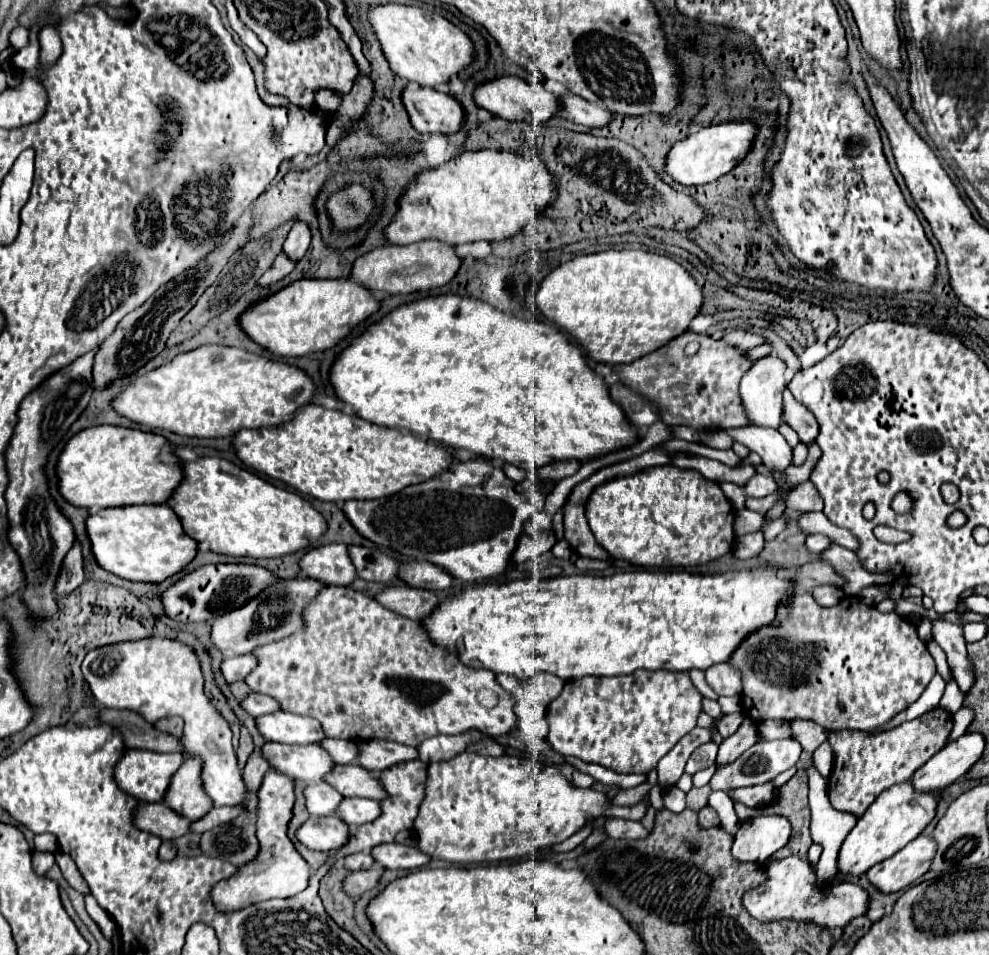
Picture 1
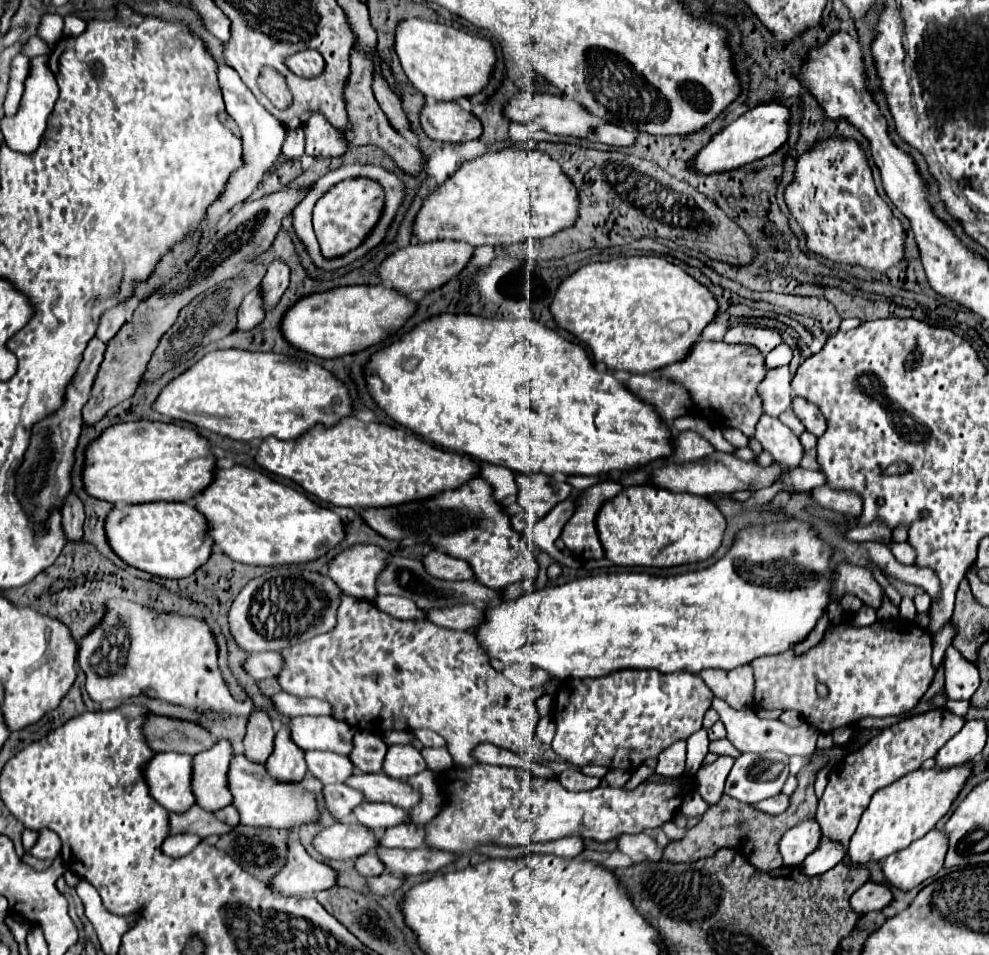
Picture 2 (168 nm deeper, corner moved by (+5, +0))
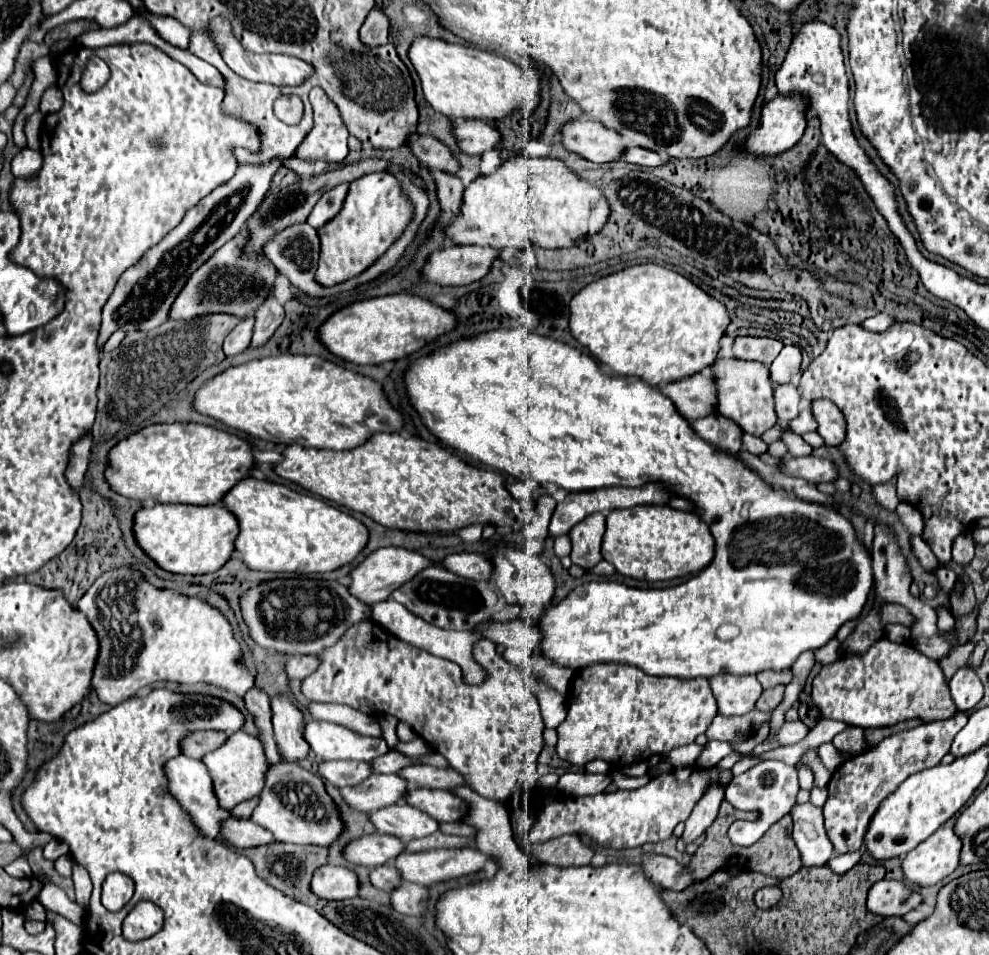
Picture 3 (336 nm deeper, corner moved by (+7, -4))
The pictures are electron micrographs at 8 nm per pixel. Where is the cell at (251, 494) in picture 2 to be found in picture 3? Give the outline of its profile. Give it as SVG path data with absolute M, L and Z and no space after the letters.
M245 478L223 502L239 518L241 532L235 550L253 570L291 574L333 572L351 564L369 542L369 530L357 518L321 498L295 492L283 484Z

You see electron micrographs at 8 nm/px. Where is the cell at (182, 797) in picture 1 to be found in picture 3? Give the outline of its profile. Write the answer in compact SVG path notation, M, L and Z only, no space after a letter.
M243 730L233 732L223 746L219 746L217 750L205 754L203 762L209 768L209 774L211 774L213 786L215 786L215 794L217 794L217 798L219 798L219 802L225 810L231 810L239 802L261 794L261 790L265 786L267 770L271 766L265 758L261 740L257 736L251 736L251 734L243 732Z

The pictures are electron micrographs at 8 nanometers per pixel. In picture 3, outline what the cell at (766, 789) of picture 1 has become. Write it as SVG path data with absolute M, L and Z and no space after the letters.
M797 804L791 810L793 840L801 852L803 866L823 866L833 858L833 844L823 828L823 810L807 804Z

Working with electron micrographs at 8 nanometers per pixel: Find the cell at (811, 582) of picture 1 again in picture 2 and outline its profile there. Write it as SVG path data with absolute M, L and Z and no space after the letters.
M837 564L835 570L837 570L835 582L829 590L831 602L839 602L845 594L855 594L865 604L879 608L883 590L867 568L861 568L855 564Z

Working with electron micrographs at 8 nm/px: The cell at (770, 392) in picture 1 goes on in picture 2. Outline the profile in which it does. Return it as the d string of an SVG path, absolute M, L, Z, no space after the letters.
M787 366L767 370L765 378L757 386L765 414L779 416L781 412L791 408L793 392L791 392L789 382L791 382L791 374L789 374Z

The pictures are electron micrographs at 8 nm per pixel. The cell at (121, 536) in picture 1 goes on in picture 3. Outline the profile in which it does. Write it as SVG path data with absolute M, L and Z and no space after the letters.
M155 504L135 514L135 536L139 546L163 568L173 574L207 574L219 570L233 554L233 542L239 536L239 520L223 504L191 506L191 504Z

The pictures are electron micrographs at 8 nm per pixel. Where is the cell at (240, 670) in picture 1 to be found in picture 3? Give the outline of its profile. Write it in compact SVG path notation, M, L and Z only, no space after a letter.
M295 654L287 660L285 664L285 670L287 670L287 676L289 678L307 678L309 674L313 674L319 666L319 658L317 656L305 656L305 654Z

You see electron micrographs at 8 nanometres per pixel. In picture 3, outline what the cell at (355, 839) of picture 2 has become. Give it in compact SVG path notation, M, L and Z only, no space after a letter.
M375 832L375 834L363 836L347 844L343 856L351 864L363 864L367 868L377 868L377 866L387 864L389 860L395 860L403 852L405 852L405 842L401 842L399 838Z

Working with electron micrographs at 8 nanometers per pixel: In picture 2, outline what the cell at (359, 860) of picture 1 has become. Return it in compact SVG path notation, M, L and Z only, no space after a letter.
M363 854L363 856L359 856L357 860L355 860L355 870L361 874L361 876L375 876L375 874L381 874L385 868L383 868L383 864L379 862L379 858L377 856L373 856L373 854Z

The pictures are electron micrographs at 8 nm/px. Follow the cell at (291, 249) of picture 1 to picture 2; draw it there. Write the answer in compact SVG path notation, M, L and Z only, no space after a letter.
M277 258L269 264L267 274L261 282L263 298L265 298L265 310L273 308L279 302L279 298L287 286L289 286L289 266L281 258Z

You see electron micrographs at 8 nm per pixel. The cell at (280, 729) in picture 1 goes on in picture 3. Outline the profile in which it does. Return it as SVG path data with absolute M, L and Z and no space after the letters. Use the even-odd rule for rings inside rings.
M307 722L305 740L321 762L371 762L387 754L387 742L383 738L369 738L355 734L345 726L333 722ZM339 754L339 756L323 756Z

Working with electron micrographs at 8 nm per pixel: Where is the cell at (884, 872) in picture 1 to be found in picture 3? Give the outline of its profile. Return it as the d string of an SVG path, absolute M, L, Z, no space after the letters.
M941 826L905 856L905 880L917 886L933 886L941 882L959 866L961 846L961 838L957 838L953 828Z

